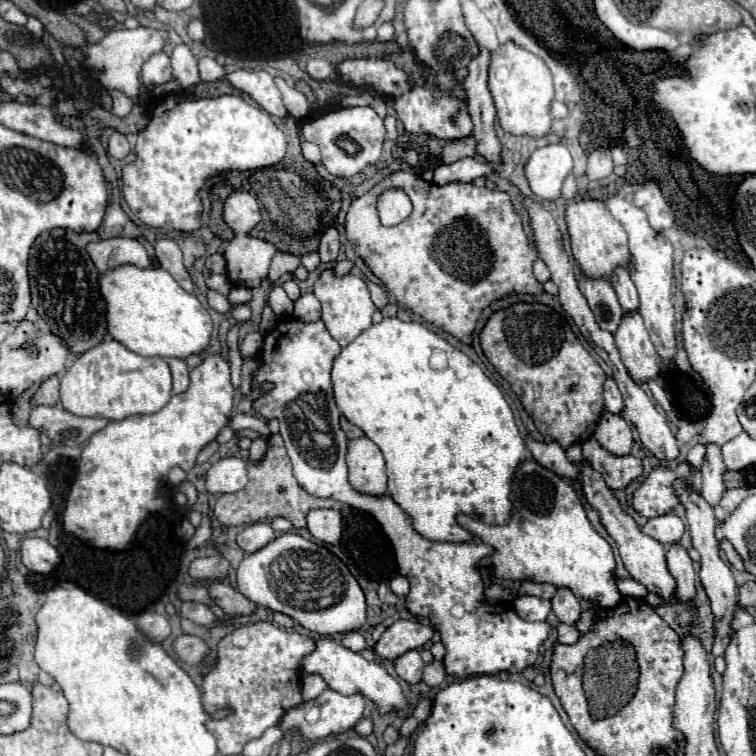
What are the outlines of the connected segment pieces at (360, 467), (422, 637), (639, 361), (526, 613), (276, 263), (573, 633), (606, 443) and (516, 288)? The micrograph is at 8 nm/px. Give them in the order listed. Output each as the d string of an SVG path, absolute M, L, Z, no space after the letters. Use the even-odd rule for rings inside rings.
M367 436L349 440L347 464L349 464L349 482L355 490L377 496L387 492L383 454Z
M397 620L395 624L391 624L385 630L381 640L375 644L375 650L381 658L395 660L409 650L423 648L433 638L433 634L435 634L435 628L431 628L423 622Z
M625 312L615 332L615 342L621 360L635 382L647 382L659 376L659 356L639 312Z
M517 596L513 600L513 610L517 612L519 618L529 620L529 622L543 622L547 614L551 612L551 602L537 598L537 596Z
M277 252L275 258L273 258L273 262L271 262L271 268L269 268L269 280L275 282L279 276L293 272L299 264L301 264L301 258L299 256Z
M559 622L557 624L557 638L561 644L573 644L573 642L577 642L579 632L575 630L575 626L567 626L567 624Z
M605 410L599 418L599 424L593 436L599 440L599 444L605 450L609 450L615 456L625 456L631 452L631 446L633 446L631 426L619 414L611 414Z
M393 172L375 184L361 198L353 200L345 218L345 234L351 242L357 256L361 256L373 274L385 284L389 294L405 308L413 310L427 322L443 328L451 336L459 338L465 344L471 344L471 334L475 324L483 312L483 308L509 294L541 294L543 286L533 276L533 262L537 260L535 246L531 248L527 236L521 226L521 218L513 212L511 200L505 192L493 192L489 188L477 188L473 184L445 184L437 186L433 182L425 182L415 172ZM389 190L403 190L413 204L413 212L401 224L383 228L377 212L377 198Z

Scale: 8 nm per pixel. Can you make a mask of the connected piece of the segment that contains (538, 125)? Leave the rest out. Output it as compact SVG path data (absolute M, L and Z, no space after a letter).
M513 40L501 44L497 52L491 52L489 90L495 100L499 124L505 132L535 138L549 132L553 120L549 114L549 104L553 100L553 78L543 58L521 48Z

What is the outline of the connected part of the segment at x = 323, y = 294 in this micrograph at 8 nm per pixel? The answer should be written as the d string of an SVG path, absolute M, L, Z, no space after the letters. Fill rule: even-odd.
M325 268L321 272L321 276L315 282L315 296L319 298L321 306L323 306L323 314L321 320L325 322L327 332L339 342L341 348L345 348L349 342L353 342L365 328L371 326L371 316L375 312L375 306L369 298L369 290L367 284L353 274L345 274L345 276L337 276L333 268Z

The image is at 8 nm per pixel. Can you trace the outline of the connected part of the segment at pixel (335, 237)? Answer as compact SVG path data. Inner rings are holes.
M327 226L321 234L321 244L319 244L319 254L321 254L321 262L329 264L335 262L337 254L339 254L339 232L333 226Z

